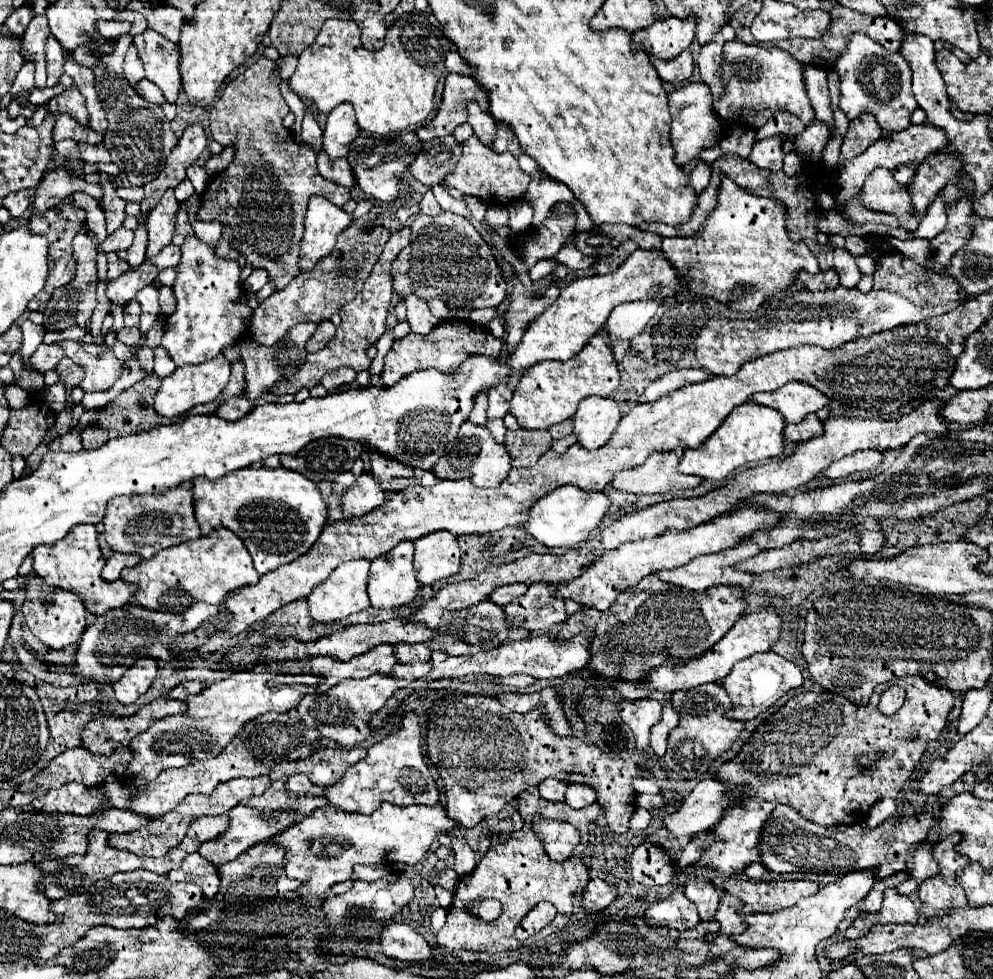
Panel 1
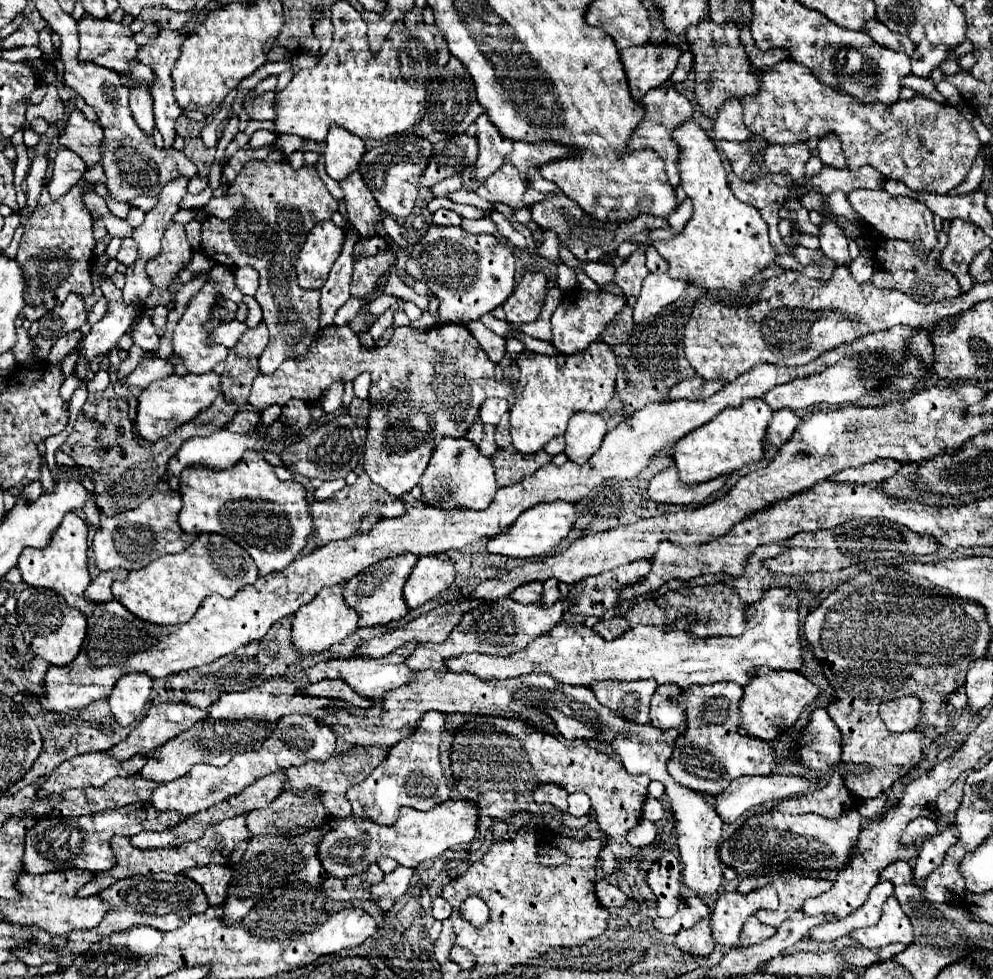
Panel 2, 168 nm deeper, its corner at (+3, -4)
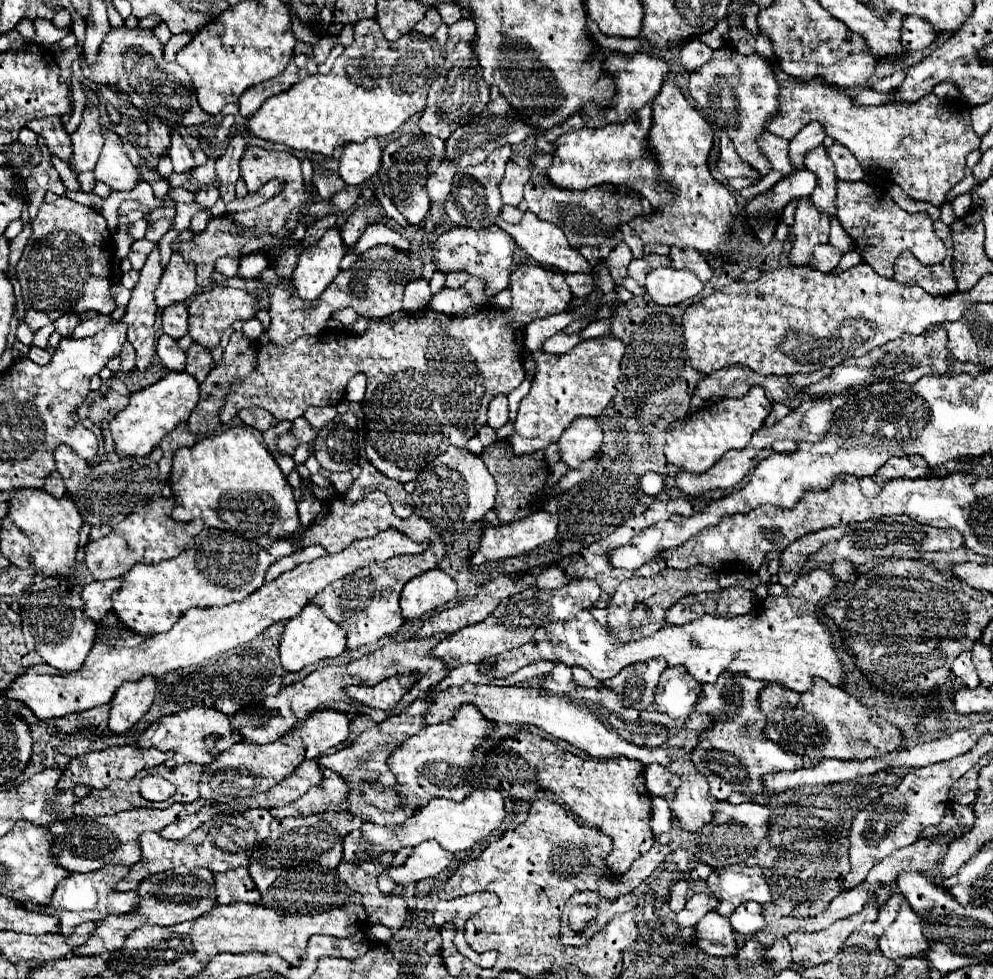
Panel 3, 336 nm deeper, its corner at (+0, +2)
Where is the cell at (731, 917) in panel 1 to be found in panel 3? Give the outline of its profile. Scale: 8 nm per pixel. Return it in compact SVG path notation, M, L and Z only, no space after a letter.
M746 863L714 869L712 875L706 879L708 889L712 889L712 895L718 897L718 913L724 917L730 917L738 905L744 901L756 901L756 903L770 903L770 887L766 885L762 867L754 865L748 867Z

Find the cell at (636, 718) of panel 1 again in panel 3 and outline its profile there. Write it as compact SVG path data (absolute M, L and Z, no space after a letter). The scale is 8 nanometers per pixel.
M662 659L640 661L622 669L616 677L604 681L602 685L614 689L624 707L646 709L654 701L654 689L664 669L666 661Z

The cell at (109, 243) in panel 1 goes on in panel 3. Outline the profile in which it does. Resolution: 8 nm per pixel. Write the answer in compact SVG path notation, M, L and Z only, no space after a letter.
M138 239L138 241L134 241L132 247L130 247L130 253L128 253L128 259L130 259L130 263L132 263L132 269L140 271L142 265L144 265L144 261L146 261L146 257L148 257L148 253L150 253L154 247L156 247L156 243L152 243L152 241L148 241L148 239Z

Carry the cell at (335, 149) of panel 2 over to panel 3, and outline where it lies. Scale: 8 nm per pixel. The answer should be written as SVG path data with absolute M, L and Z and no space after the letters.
M368 139L366 143L348 143L340 157L340 177L346 185L360 185L370 179L382 159L382 147L378 139Z

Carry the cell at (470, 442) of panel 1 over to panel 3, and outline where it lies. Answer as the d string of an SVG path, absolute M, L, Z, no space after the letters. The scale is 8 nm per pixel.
M450 445L446 453L438 455L434 461L430 461L430 465L422 469L422 473L418 473L412 497L416 513L424 517L438 533L464 533L494 509L496 483L478 455Z

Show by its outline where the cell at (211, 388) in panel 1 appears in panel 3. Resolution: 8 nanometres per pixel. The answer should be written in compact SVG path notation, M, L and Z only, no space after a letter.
M186 371L166 373L158 383L130 395L128 405L110 421L110 433L116 453L120 457L146 457L162 441L164 435L174 431L182 421L190 417L200 399L200 385Z

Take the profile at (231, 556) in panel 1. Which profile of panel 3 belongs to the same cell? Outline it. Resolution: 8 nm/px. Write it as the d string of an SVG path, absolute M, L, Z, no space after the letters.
M204 527L202 533L194 539L194 545L182 551L180 557L166 559L158 565L138 563L124 575L124 583L122 579L110 579L86 585L82 589L82 609L86 617L96 623L102 621L106 613L114 611L126 629L142 635L156 635L168 631L186 609L222 607L234 601L242 601L264 585L264 573L274 561L276 557L268 549L254 545L254 541L246 541L244 537L228 531Z

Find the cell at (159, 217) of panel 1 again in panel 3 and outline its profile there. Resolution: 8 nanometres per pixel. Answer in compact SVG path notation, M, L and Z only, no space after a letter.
M172 253L170 263L160 279L156 289L156 305L158 309L166 309L174 303L184 303L198 293L196 283L196 267L186 261L180 253Z

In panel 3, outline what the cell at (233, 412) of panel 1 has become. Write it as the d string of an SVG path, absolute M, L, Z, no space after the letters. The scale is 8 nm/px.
M250 407L250 409L240 409L238 411L238 417L240 421L246 425L246 427L252 427L252 429L258 429L258 431L266 431L274 425L278 425L278 419L274 415L270 415L270 411L262 409L262 407Z

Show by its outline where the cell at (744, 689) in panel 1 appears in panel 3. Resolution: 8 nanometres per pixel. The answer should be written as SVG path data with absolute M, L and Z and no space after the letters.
M814 679L814 687L806 693L796 693L780 685L768 685L760 693L760 709L766 715L766 731L764 735L782 745L786 751L796 755L806 755L810 759L874 759L896 751L902 747L902 735L898 727L894 727L888 719L880 717L876 711L864 707L856 697L846 693L844 689L832 687L828 681Z

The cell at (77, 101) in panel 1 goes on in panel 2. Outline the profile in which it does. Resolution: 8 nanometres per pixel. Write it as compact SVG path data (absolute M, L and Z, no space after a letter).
M73 109L61 129L59 141L67 149L81 155L87 167L93 167L101 159L103 127L97 121L89 121L79 109Z

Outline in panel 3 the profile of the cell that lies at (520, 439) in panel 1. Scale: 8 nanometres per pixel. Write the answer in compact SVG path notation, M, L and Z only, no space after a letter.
M498 441L498 443L490 445L490 447L486 447L480 457L486 463L488 471L492 473L492 477L496 479L496 485L498 485L494 511L496 511L500 523L518 521L518 519L528 517L530 513L534 513L534 511L538 511L542 507L534 497L534 495L540 495L540 491L546 485L546 477L548 477L548 467L546 467L542 451L526 455L526 457L514 457L510 445L504 443L504 441Z

